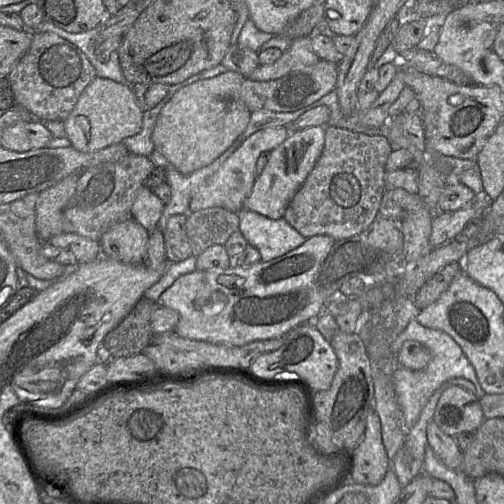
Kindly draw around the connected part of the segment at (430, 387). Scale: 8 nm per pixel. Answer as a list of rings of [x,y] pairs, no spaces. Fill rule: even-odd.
[[[412,319],[407,327],[395,337],[389,348],[397,362],[398,353],[406,340],[416,340],[425,345],[432,354],[429,364],[421,370],[411,370],[397,364],[393,370],[392,377],[394,390],[403,424],[407,430],[412,428],[417,422],[421,411],[427,404],[432,394],[439,389],[446,381],[453,378],[466,378],[470,380],[476,388],[476,396],[481,399],[485,392],[482,389],[475,368],[468,360],[458,343],[446,332],[423,326],[416,319]]]

